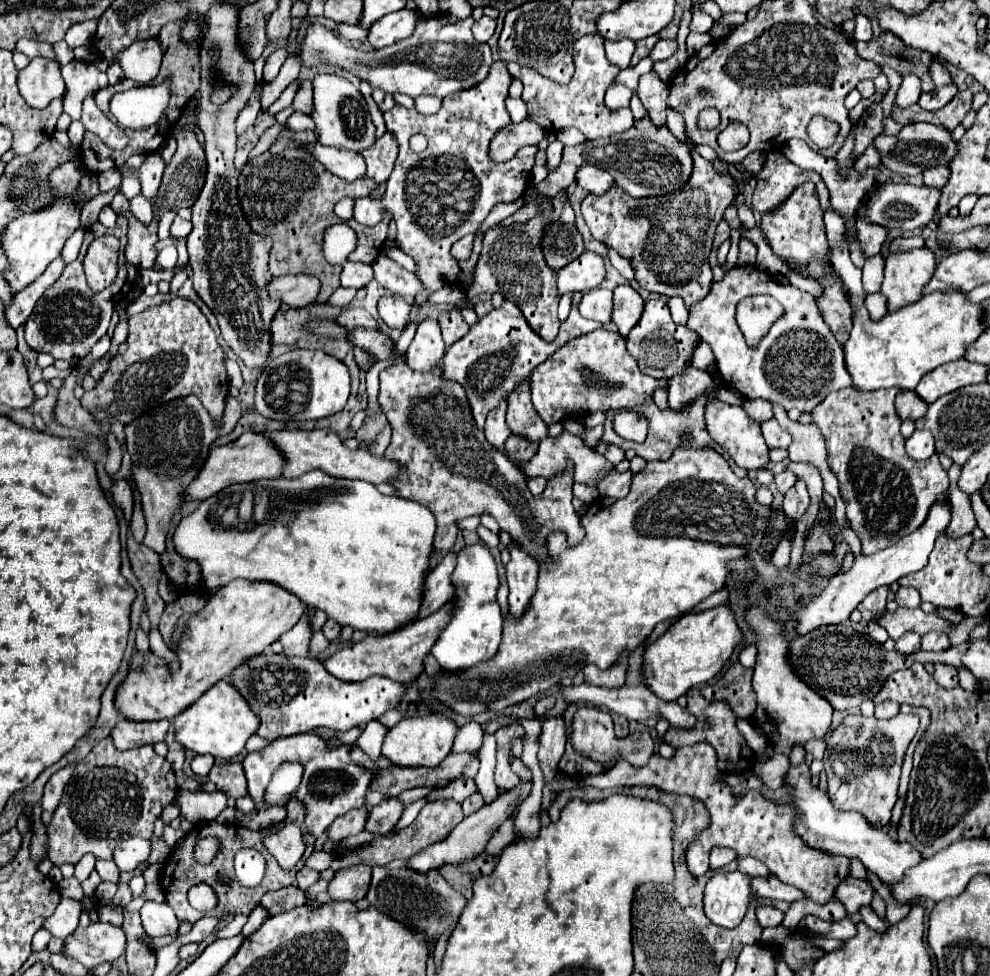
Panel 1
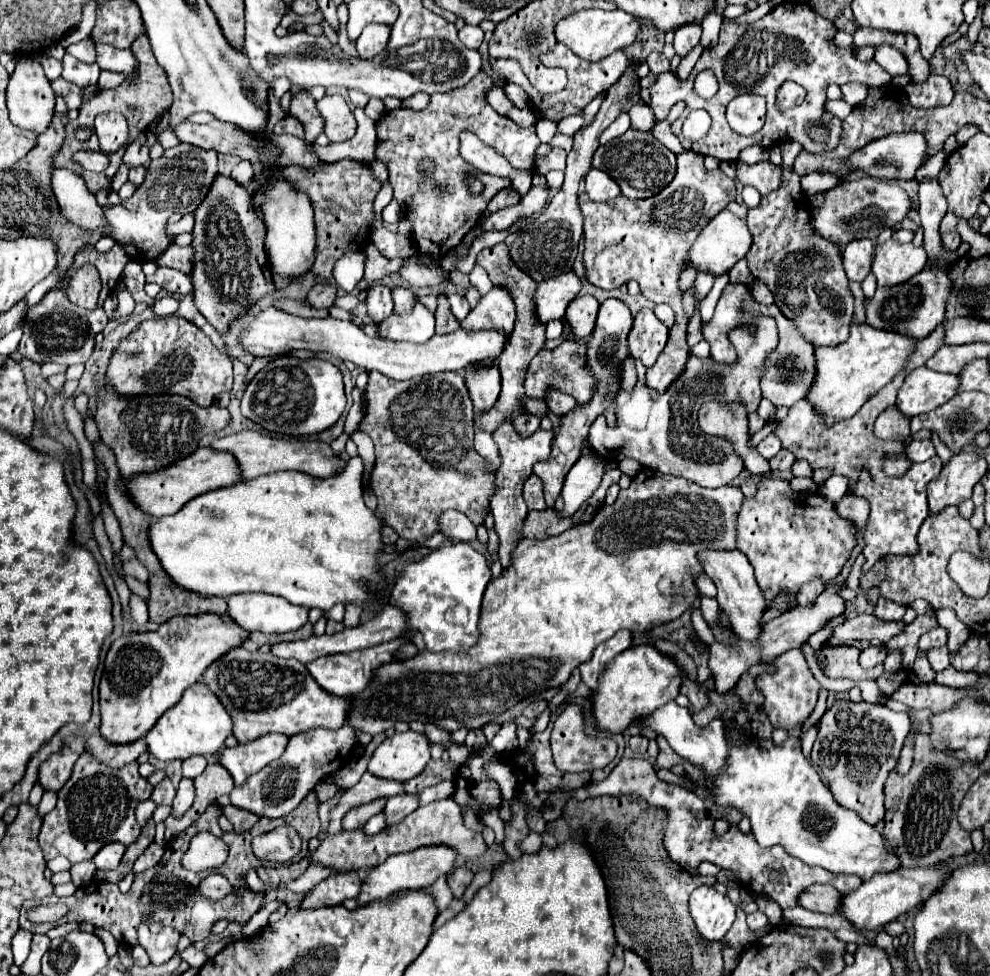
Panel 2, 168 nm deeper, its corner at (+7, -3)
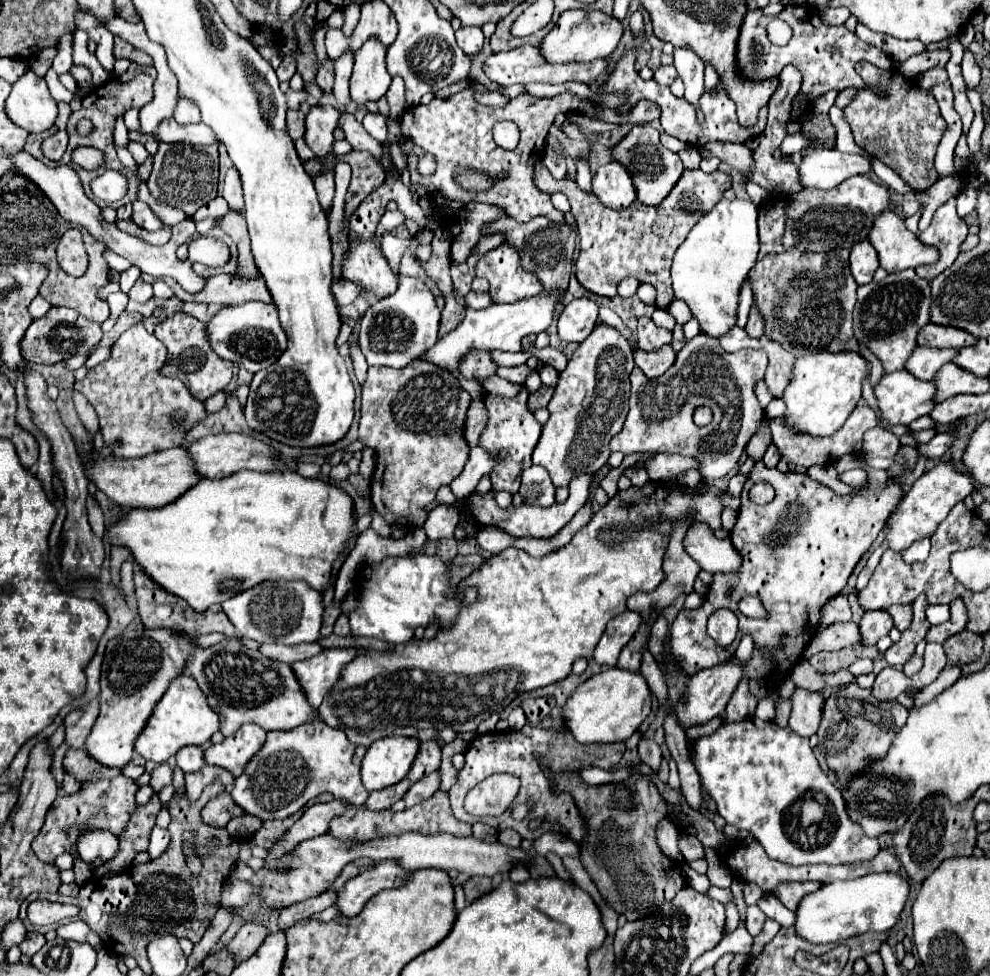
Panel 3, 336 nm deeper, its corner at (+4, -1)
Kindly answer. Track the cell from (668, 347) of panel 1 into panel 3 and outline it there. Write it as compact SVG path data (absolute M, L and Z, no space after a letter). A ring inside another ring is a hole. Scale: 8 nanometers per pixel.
M650 317L638 319L638 347L644 351L656 351L672 343L672 331L654 325Z

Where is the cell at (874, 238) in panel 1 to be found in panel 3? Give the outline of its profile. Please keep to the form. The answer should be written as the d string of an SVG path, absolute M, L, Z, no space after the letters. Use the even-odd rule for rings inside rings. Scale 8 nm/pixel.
M862 241L862 243L856 243L850 251L850 269L852 269L852 275L856 279L858 285L866 285L872 281L872 275L874 271L880 267L878 263L878 255L876 255L876 249L870 245L870 241Z

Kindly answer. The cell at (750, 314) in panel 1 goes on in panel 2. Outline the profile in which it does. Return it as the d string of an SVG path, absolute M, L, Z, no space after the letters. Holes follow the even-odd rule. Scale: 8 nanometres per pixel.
M757 315L753 327L743 323L729 333L729 340L737 349L737 363L731 369L723 369L723 365L715 365L711 359L697 359L691 355L683 377L679 377L679 381L675 381L667 393L655 393L641 383L637 383L631 393L619 393L615 397L617 427L609 429L605 425L605 415L599 415L589 429L589 443L593 451L599 457L603 457L603 449L615 451L619 455L637 459L643 467L679 475L703 487L729 485L743 471L743 463L739 457L735 457L735 451L727 441L705 435L699 429L697 409L705 401L715 401L717 393L727 393L727 401L743 403L747 411L757 411L761 401L759 369L763 367L767 353L777 345L777 323L769 315ZM753 327L757 333L747 331ZM627 407L635 407L639 411L625 411Z

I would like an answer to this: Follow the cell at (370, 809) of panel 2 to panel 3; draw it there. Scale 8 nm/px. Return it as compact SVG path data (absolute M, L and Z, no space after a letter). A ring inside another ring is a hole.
M402 779L400 783L396 783L394 787L386 787L382 791L372 791L368 801L366 801L366 807L372 809L372 811L382 811L382 809L390 809L398 799L402 799L402 795L408 791L410 787L410 779Z

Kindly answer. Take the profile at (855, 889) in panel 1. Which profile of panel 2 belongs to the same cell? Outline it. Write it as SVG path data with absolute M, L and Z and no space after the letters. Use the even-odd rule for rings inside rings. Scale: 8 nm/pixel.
M811 885L807 893L799 899L799 905L803 905L809 911L817 913L839 913L841 911L843 893L839 893L831 885Z

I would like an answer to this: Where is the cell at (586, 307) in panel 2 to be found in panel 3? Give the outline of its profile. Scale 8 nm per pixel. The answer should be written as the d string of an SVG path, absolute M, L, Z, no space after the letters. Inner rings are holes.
M574 299L558 319L558 335L562 341L582 343L598 323L598 305L592 299Z

